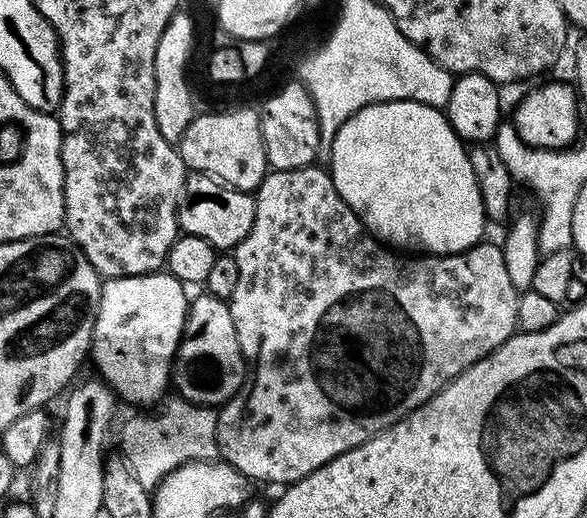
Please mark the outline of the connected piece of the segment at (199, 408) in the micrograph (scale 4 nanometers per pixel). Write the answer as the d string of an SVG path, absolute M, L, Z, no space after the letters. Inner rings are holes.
M179 398L167 400L159 405L160 412L153 416L130 417L120 432L119 451L135 478L149 490L158 487L178 466L192 460L215 461L218 456L217 409L203 404L191 404L189 400Z

